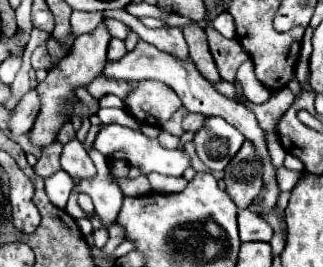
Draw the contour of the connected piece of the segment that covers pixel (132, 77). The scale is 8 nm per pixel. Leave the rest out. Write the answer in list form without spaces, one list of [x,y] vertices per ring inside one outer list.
[[[139,39],[137,47],[135,47],[131,53],[127,53],[121,61],[115,61],[115,63],[107,61],[107,65],[105,65],[105,69],[103,69],[103,75],[113,77],[113,79],[133,81],[133,83],[143,81],[143,79],[155,79],[155,81],[167,83],[173,91],[177,91],[177,95],[179,95],[179,99],[183,101],[183,107],[185,107],[187,111],[191,111],[191,113],[201,113],[201,115],[217,115],[217,117],[223,117],[223,119],[225,119],[227,123],[231,123],[233,127],[237,127],[237,129],[243,133],[243,137],[253,143],[253,147],[255,147],[255,151],[257,151],[257,155],[259,155],[259,159],[261,159],[261,163],[263,163],[263,193],[261,193],[261,201],[255,205],[255,211],[257,211],[259,215],[265,215],[265,213],[275,211],[281,189],[279,189],[279,185],[277,185],[275,167],[271,165],[271,157],[269,157],[269,151],[267,151],[265,131],[259,127],[253,111],[249,111],[245,105],[241,105],[241,103],[237,103],[237,101],[231,101],[231,99],[227,99],[225,95],[221,95],[221,93],[215,89],[215,85],[213,85],[211,81],[207,81],[207,79],[199,73],[199,69],[195,67],[195,63],[193,63],[191,59],[179,59],[179,57],[175,57],[175,55],[171,55],[171,53],[167,53],[167,51],[161,51],[161,49],[157,49],[155,45]]]

